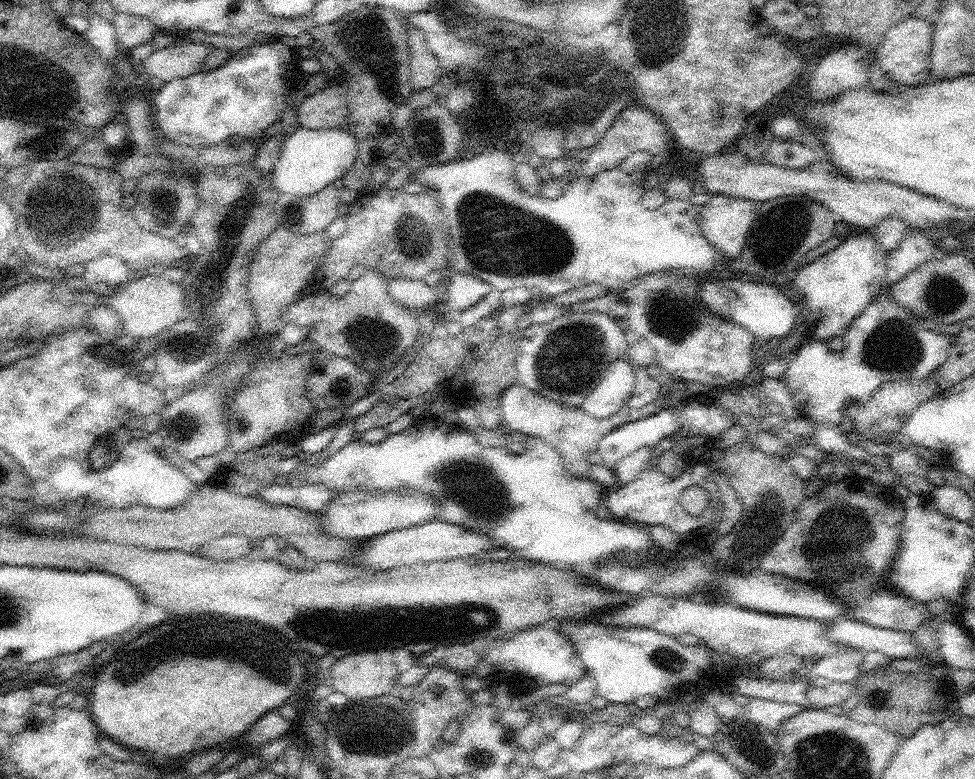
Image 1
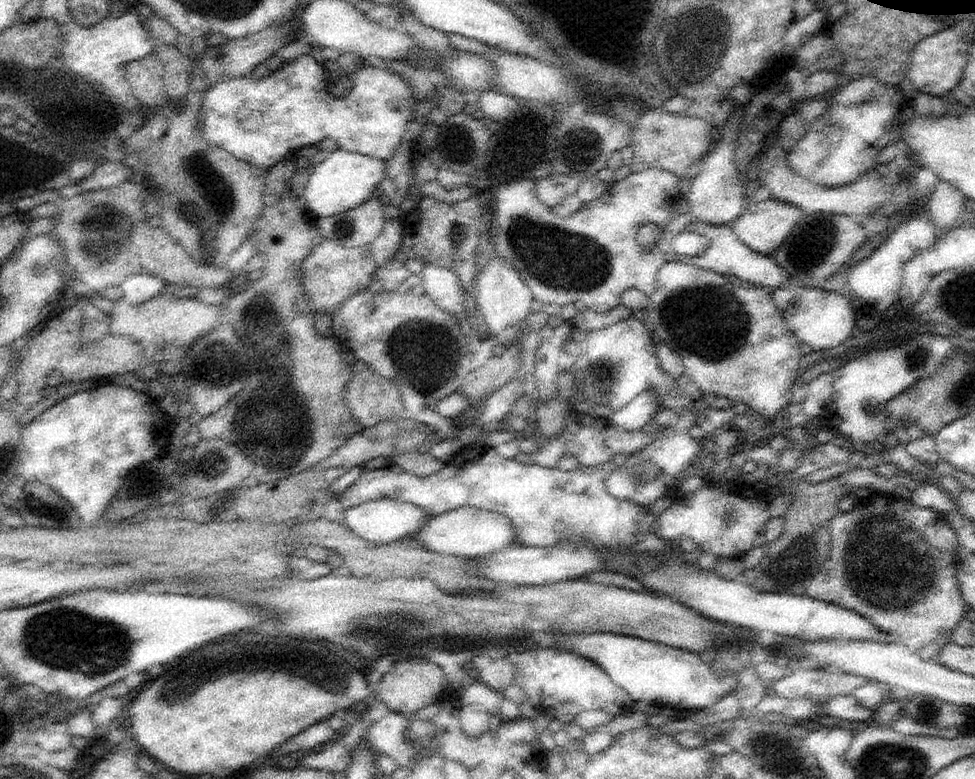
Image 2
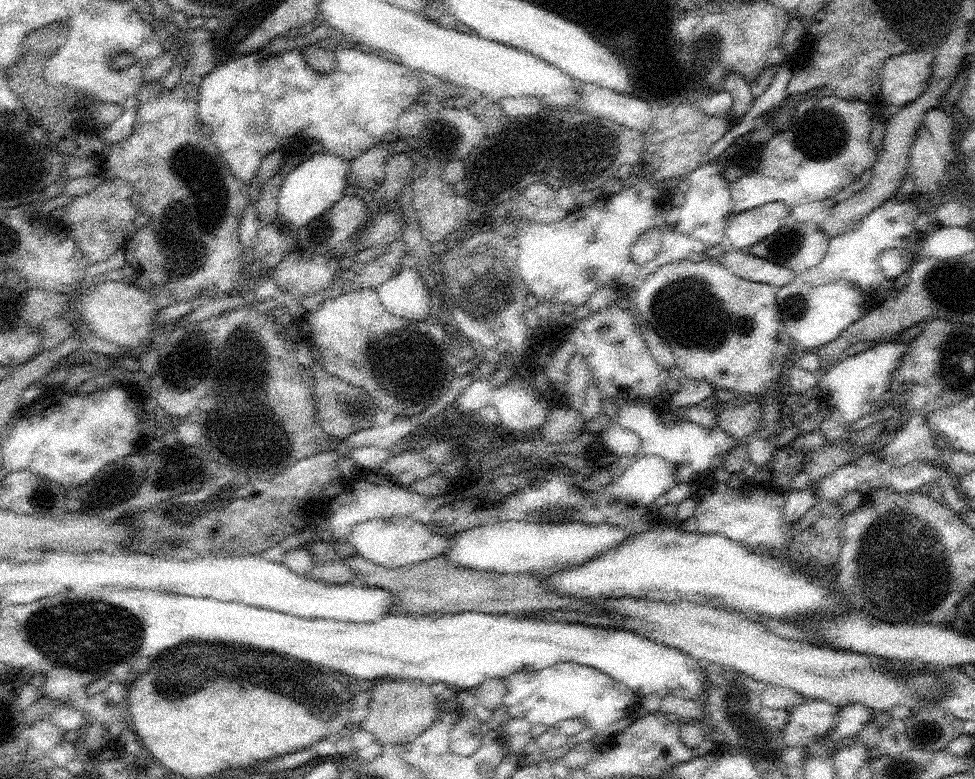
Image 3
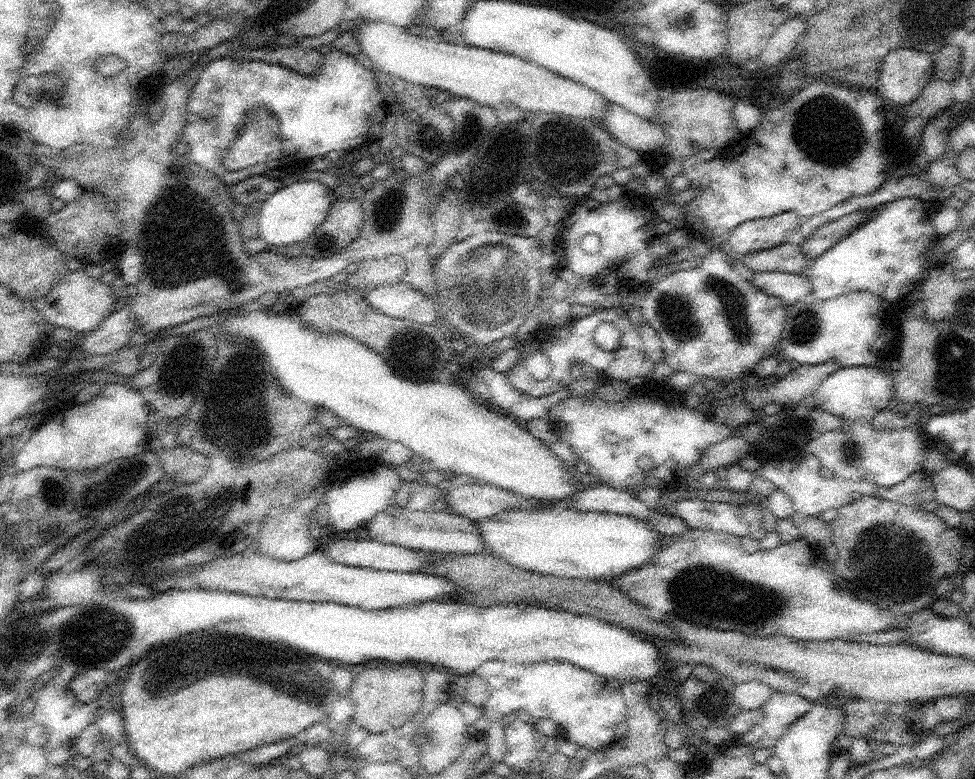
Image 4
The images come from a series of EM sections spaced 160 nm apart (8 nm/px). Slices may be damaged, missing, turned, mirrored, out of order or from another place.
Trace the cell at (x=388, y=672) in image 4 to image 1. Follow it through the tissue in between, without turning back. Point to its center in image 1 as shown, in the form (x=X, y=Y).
(x=368, y=674)

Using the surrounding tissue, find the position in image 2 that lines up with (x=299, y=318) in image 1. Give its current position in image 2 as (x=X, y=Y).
(x=359, y=329)

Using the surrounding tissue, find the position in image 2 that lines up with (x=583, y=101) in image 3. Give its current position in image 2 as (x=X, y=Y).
(x=560, y=99)

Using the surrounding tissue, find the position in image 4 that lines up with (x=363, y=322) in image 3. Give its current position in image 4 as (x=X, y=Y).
(x=373, y=319)

